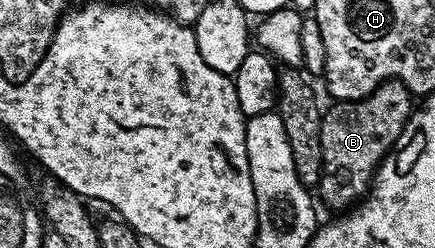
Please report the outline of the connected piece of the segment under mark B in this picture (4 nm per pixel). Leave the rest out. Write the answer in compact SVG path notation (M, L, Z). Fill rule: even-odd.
M399 80L383 82L370 96L359 98L357 102L331 103L332 107L324 110L322 120L322 164L324 171L320 174L318 193L320 198L329 206L332 212L347 212L357 205L368 193L376 170L384 161L389 150L395 146L398 136L402 136L402 128L406 128L408 117L414 109L414 95L406 88L406 84Z

